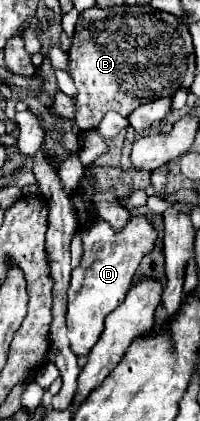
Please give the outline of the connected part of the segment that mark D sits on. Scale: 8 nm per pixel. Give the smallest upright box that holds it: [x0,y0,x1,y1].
[68,216,158,356]

